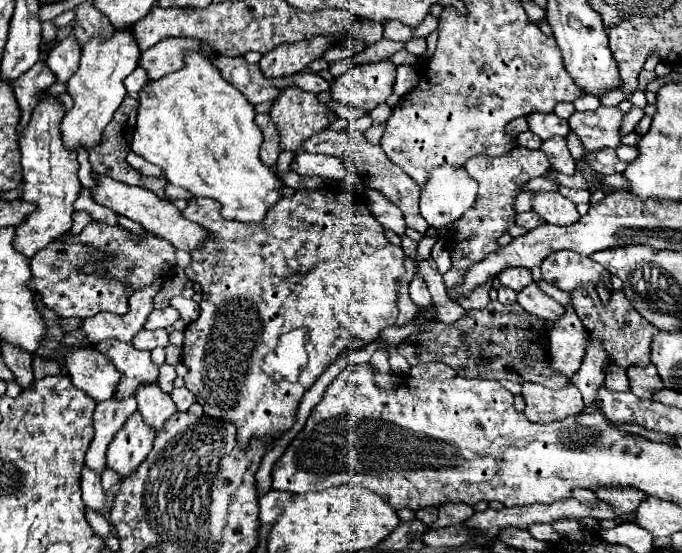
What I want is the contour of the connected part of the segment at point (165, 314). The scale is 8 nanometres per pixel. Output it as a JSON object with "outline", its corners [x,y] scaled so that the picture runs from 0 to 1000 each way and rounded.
{"outline":[[[255,555],[226,559],[223,570],[217,570],[217,584],[211,584],[214,595],[235,595],[235,591],[252,591],[255,580],[261,580],[264,570]]]}

